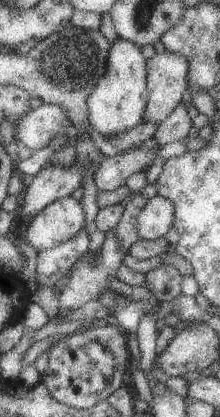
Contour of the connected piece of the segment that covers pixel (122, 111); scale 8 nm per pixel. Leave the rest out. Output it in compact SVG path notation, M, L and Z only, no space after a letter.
M115 39L108 52L103 76L99 77L95 88L86 98L90 126L95 127L103 136L111 136L143 123L148 101L146 76L146 60L140 46L127 39Z

